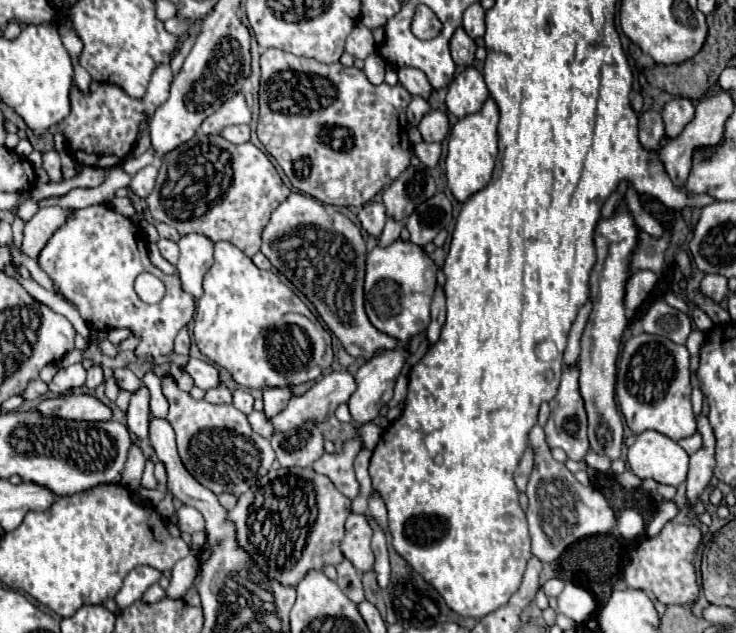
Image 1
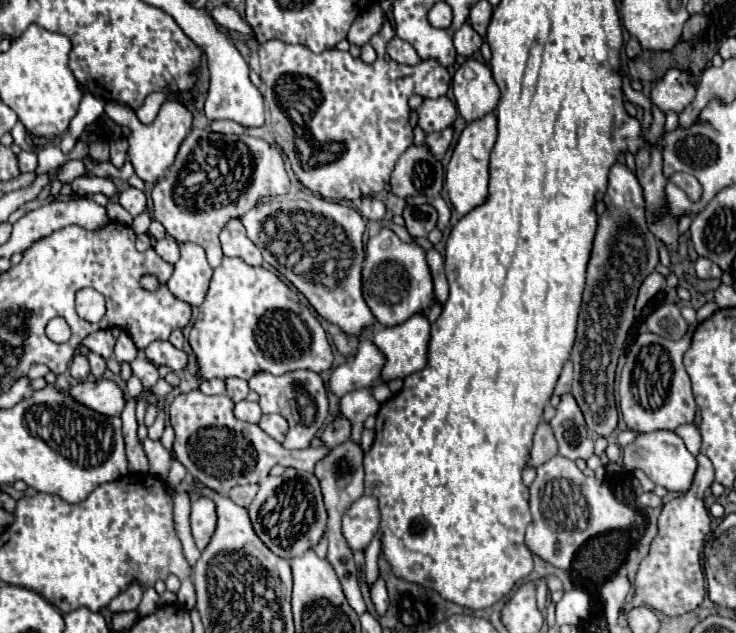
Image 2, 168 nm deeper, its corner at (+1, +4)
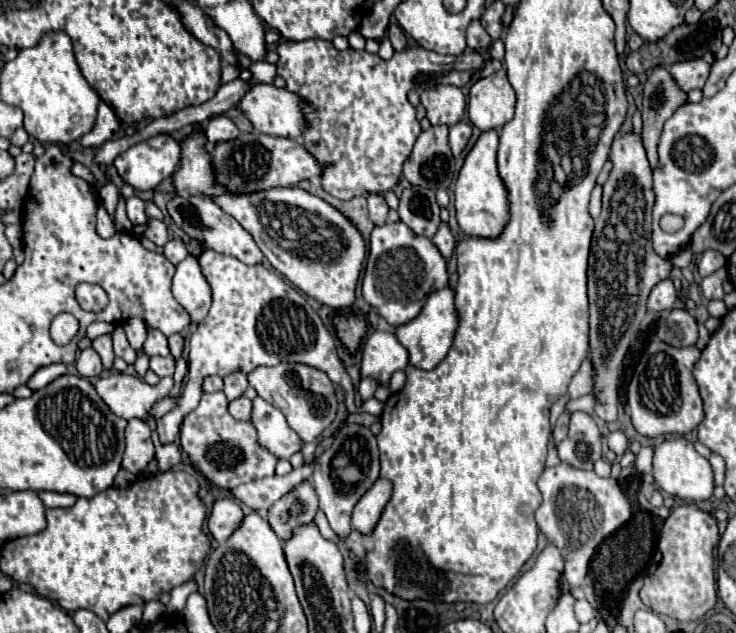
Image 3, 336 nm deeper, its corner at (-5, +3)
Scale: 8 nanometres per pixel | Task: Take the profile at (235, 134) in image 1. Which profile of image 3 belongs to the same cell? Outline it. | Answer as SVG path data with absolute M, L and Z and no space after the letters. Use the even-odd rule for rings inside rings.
M219 115L219 117L211 117L211 121L205 125L205 133L211 143L219 143L219 141L237 139L239 129L231 119L227 119L225 115Z

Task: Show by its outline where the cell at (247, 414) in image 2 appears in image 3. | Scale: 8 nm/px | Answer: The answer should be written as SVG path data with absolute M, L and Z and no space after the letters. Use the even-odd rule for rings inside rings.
M237 397L235 401L229 401L227 411L231 413L231 417L241 419L241 421L249 421L251 417L251 401L247 397Z

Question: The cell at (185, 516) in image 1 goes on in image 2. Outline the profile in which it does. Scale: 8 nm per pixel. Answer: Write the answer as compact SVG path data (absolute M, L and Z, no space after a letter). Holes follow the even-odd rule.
M199 498L191 502L191 530L199 550L205 550L217 524L215 504L209 498Z

